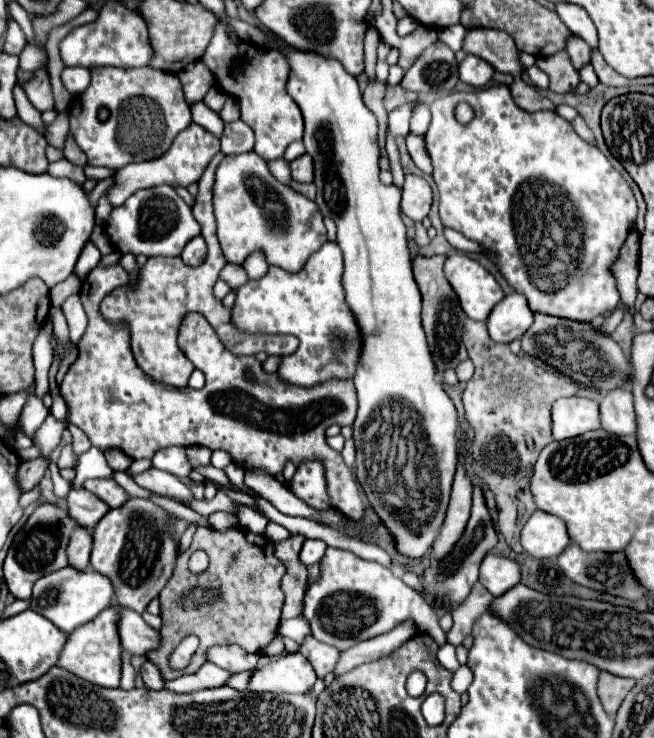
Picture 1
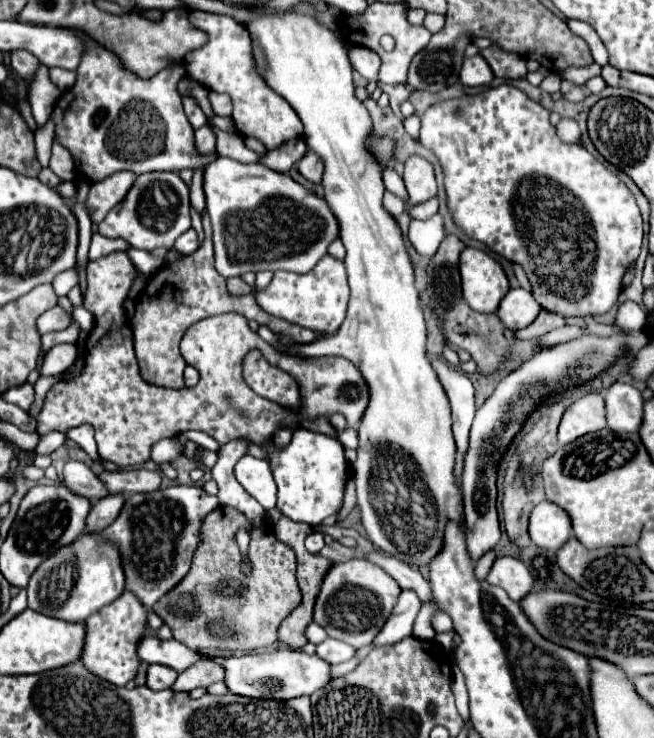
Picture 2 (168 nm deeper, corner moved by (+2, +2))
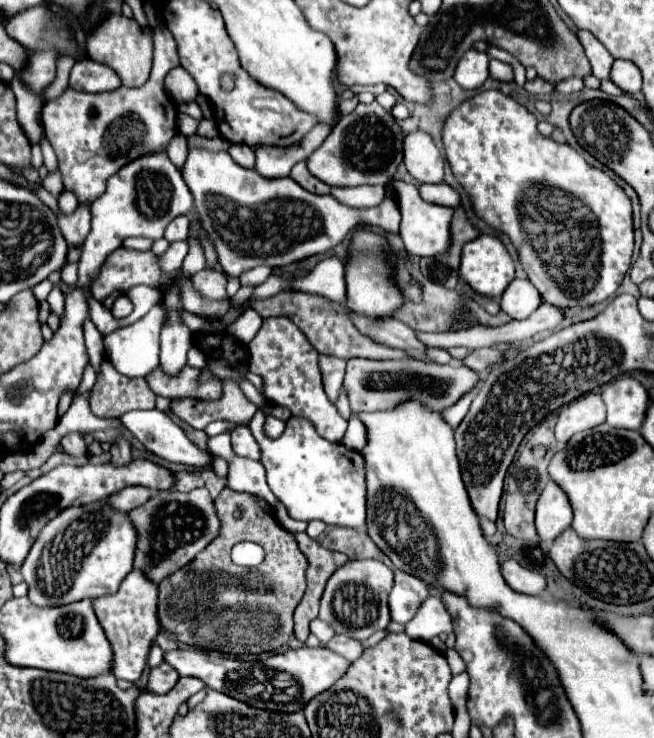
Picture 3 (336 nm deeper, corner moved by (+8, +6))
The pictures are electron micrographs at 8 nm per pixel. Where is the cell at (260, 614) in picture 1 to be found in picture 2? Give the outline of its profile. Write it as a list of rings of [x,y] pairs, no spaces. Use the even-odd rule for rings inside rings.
[[[219,506],[201,524],[201,544],[195,550],[191,568],[187,576],[161,600],[155,602],[153,610],[163,618],[163,622],[173,630],[173,638],[189,646],[191,650],[263,650],[275,644],[277,628],[281,620],[301,602],[301,592],[295,582],[295,554],[283,542],[277,542],[269,524],[261,528],[251,528],[251,522],[233,508]],[[247,526],[251,534],[249,558],[253,562],[251,576],[239,574],[241,552],[235,540],[239,528]]]

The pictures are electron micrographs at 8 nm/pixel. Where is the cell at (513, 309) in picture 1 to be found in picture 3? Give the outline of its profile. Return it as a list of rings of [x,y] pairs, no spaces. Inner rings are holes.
[[[515,278],[501,298],[501,308],[513,318],[513,320],[525,320],[529,314],[533,314],[541,304],[541,294],[529,280]]]

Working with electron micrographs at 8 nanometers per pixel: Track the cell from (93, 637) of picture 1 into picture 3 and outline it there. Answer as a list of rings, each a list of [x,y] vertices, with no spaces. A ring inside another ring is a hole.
[[[131,570],[131,574],[127,574],[127,578],[123,580],[119,592],[111,596],[95,598],[93,608],[107,634],[107,640],[113,646],[113,654],[115,654],[113,676],[129,682],[137,682],[147,664],[149,650],[157,634],[161,632],[161,624],[157,618],[157,584],[151,582],[143,570]]]

